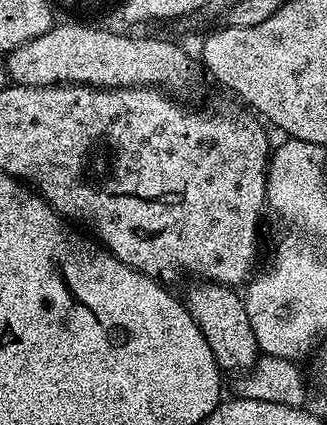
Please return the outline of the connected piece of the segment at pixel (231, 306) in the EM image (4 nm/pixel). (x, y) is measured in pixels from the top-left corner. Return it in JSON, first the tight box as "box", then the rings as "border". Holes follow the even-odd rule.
{"box":[184,282,260,373],"border":[[[194,282],[184,295],[184,303],[192,314],[200,334],[204,334],[204,342],[208,342],[208,350],[216,358],[219,369],[227,373],[241,373],[253,367],[260,353],[256,334],[252,334],[252,322],[248,322],[248,310],[246,301],[238,296],[233,287],[225,284],[211,284],[209,282]],[[227,368],[227,369],[226,369]]]}

